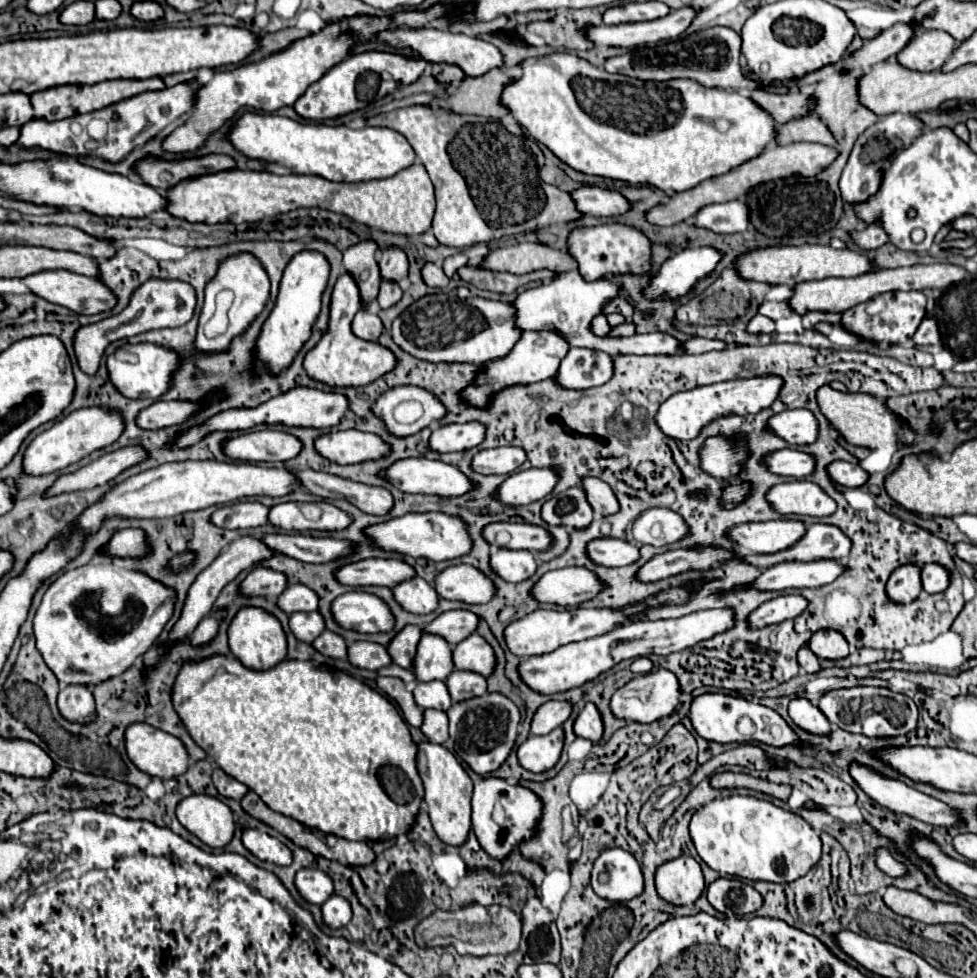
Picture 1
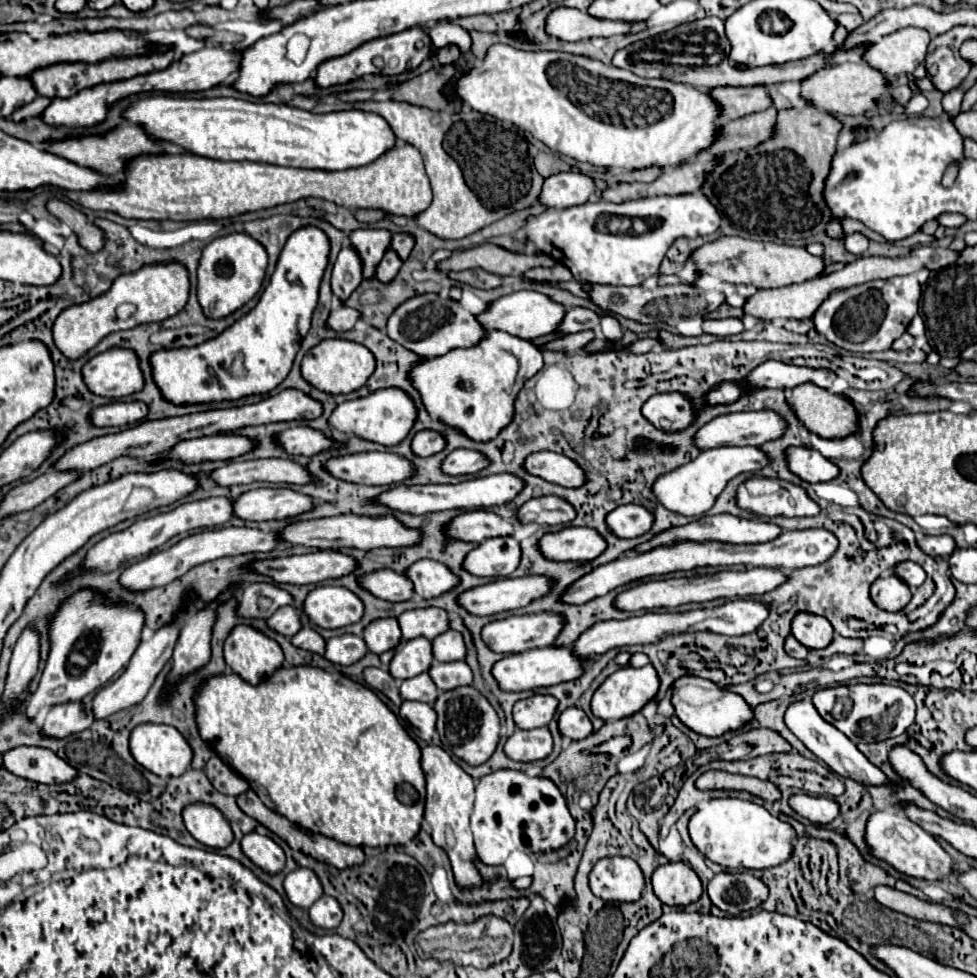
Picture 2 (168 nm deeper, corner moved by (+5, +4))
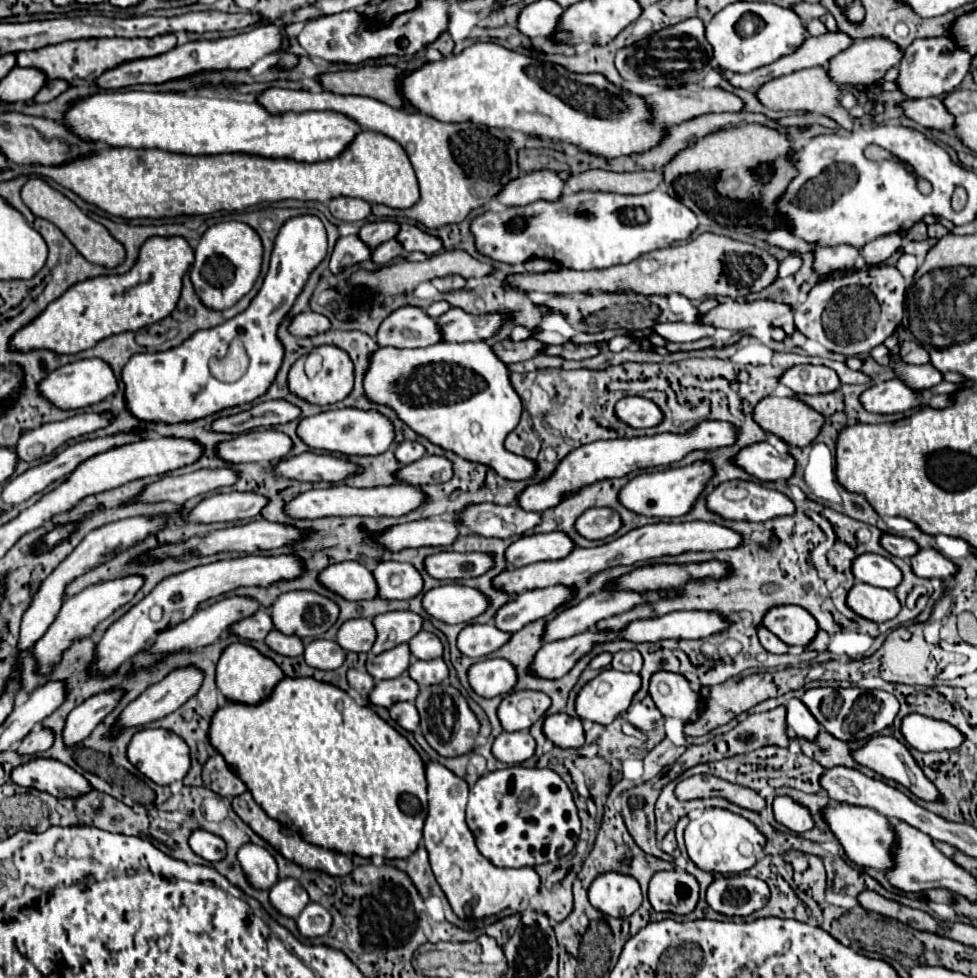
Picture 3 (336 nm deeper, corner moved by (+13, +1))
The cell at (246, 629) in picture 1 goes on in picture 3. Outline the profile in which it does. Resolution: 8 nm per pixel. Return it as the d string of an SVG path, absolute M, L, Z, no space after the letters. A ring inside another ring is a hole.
M243 643L229 645L217 663L217 689L225 695L227 701L233 703L259 705L271 695L271 691L281 679L283 679L283 671L269 657L261 655L257 649Z

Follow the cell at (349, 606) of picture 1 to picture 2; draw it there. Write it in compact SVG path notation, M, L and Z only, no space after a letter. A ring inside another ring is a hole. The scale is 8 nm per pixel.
M317 586L305 600L303 614L321 628L343 628L365 614L365 604L347 588Z

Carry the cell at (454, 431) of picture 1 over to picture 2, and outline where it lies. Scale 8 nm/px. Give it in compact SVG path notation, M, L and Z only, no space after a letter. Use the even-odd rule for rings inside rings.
M421 430L415 434L413 442L411 442L411 450L417 456L433 456L437 452L441 452L445 448L445 438L435 432L435 430Z

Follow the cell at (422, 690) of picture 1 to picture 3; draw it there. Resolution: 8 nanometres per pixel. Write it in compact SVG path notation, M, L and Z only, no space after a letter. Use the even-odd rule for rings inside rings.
M399 675L397 679L385 679L385 681L377 681L373 691L369 693L369 701L377 707L385 707L389 709L393 703L399 701L415 701L419 693L417 683L413 683L413 679L409 679L409 675Z

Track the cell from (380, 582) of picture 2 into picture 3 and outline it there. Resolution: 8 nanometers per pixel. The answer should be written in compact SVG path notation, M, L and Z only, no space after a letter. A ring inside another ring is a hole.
M341 561L329 565L317 575L317 581L347 601L377 597L377 583L373 573L357 561Z

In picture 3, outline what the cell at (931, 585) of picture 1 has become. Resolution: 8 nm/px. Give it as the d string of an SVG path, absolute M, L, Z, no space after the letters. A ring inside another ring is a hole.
M857 555L851 561L851 573L857 581L875 587L895 589L901 583L901 571L881 555Z

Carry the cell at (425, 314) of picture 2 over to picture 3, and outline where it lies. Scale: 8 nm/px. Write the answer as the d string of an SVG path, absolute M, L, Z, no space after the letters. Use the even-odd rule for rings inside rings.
M401 307L393 311L377 331L379 347L427 347L439 343L439 327L419 307Z

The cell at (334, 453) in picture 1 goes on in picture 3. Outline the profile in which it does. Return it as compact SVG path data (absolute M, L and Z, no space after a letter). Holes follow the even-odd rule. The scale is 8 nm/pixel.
M249 431L217 445L217 457L227 463L269 463L279 461L291 449L291 439L279 431Z

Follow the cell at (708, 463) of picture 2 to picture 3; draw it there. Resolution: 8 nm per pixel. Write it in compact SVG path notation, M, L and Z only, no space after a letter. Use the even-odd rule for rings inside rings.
M697 461L693 465L687 465L687 467L679 467L679 469L641 473L641 475L633 477L631 481L627 481L627 485L621 487L617 499L623 507L627 507L629 511L633 511L637 515L645 515L645 517L681 517L693 507L695 499L699 497L701 489L711 479L711 475L713 475L711 465L701 463L701 461Z

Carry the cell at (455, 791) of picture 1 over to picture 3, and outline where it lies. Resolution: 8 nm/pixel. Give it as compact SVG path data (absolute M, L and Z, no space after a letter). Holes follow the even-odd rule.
M437 761L427 765L427 783L429 815L423 829L425 849L429 853L435 879L447 895L455 915L459 919L485 919L521 903L527 897L533 897L541 885L541 879L533 867L495 867L475 847L473 833L465 823L465 805L469 795L467 783Z

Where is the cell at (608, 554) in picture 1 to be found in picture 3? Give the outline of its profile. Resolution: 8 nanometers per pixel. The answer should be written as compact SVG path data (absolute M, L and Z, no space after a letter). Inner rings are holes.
M565 533L523 535L505 549L507 567L523 567L537 561L563 559L573 551L573 541Z

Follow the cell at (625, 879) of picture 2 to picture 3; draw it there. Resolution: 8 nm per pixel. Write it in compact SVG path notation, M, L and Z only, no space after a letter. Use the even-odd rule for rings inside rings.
M603 873L589 887L591 905L611 917L629 917L641 905L639 883L621 873Z

